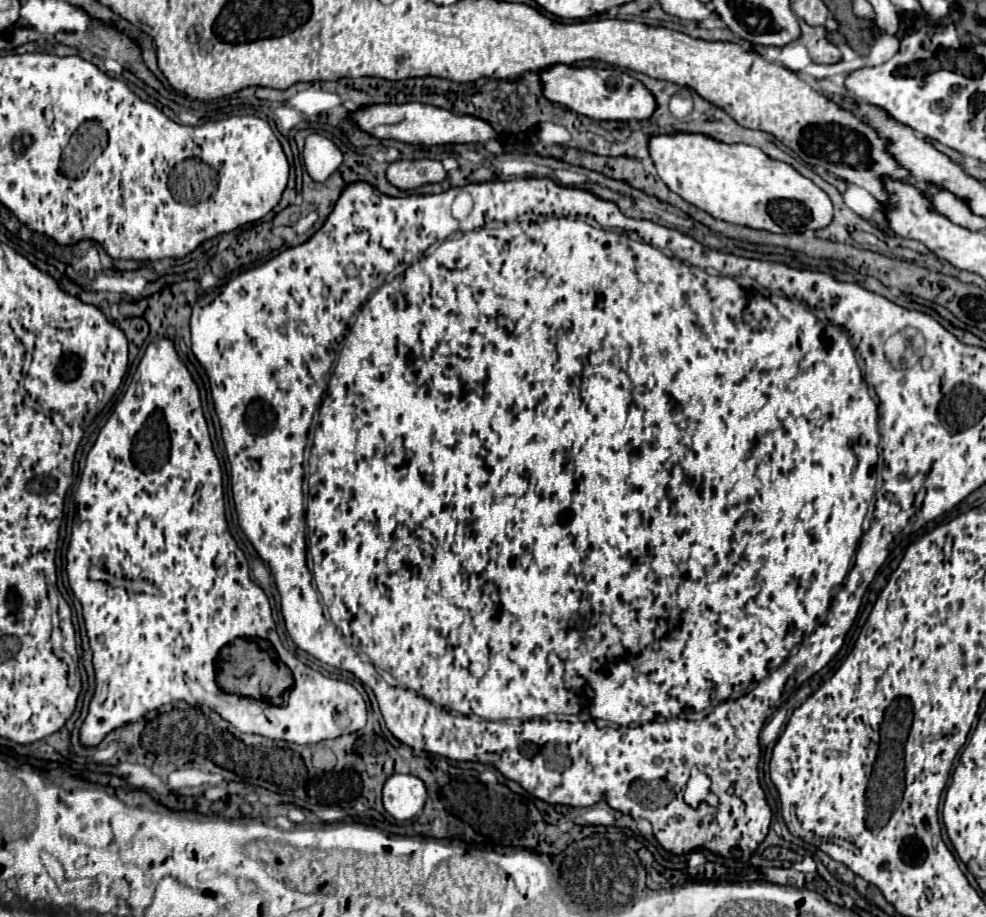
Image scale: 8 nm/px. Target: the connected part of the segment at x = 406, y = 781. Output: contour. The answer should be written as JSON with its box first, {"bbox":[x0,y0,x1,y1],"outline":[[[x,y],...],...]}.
{"bbox":[384,774,426,820],"outline":[[[394,774],[384,784],[384,808],[396,820],[416,816],[426,802],[424,782],[412,774]]]}

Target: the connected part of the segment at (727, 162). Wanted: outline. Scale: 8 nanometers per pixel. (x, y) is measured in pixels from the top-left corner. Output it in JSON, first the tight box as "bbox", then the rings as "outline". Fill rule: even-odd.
{"bbox":[648,134,832,234],"outline":[[[660,134],[658,138],[650,138],[648,150],[662,182],[672,192],[682,196],[686,202],[698,206],[700,210],[712,214],[718,220],[782,234],[802,232],[804,228],[818,230],[832,222],[832,202],[828,194],[822,188],[818,188],[812,180],[804,178],[790,164],[770,158],[756,146],[726,144],[718,142],[716,138],[706,138],[706,134]],[[772,200],[774,210],[768,210],[768,204]]]}

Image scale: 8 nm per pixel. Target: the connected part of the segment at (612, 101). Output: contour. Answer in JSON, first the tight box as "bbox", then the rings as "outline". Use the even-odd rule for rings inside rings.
{"bbox":[540,64,656,120],"outline":[[[554,64],[540,72],[542,92],[548,100],[560,102],[576,114],[584,114],[592,120],[644,120],[650,118],[656,102],[642,82],[628,76],[618,68],[594,68],[594,66],[566,66]]]}

